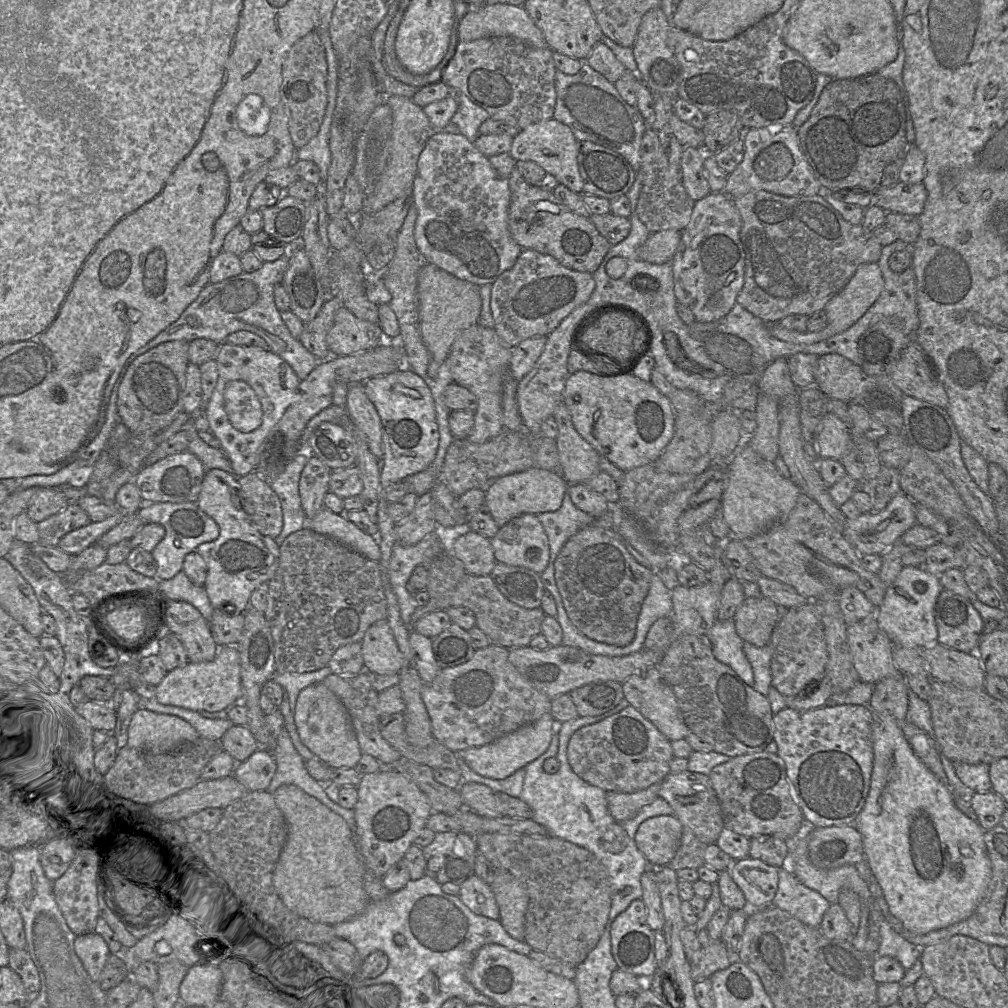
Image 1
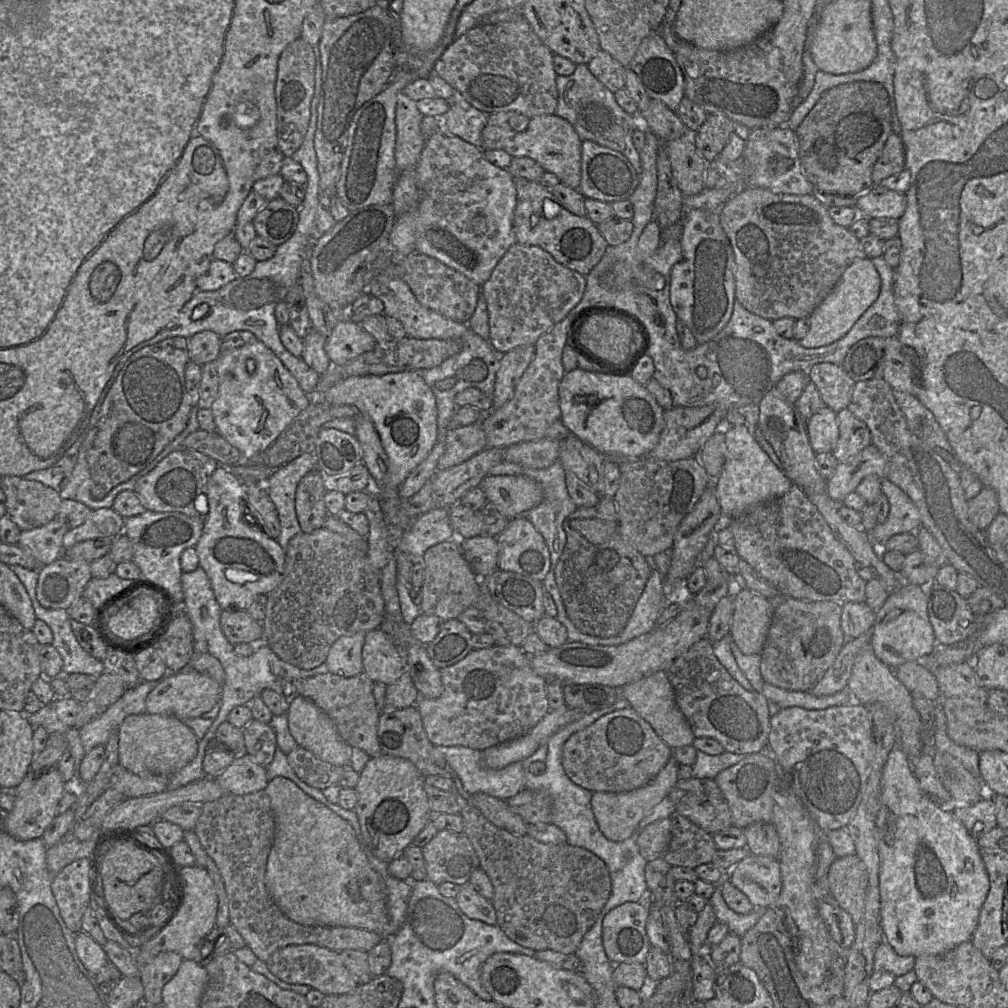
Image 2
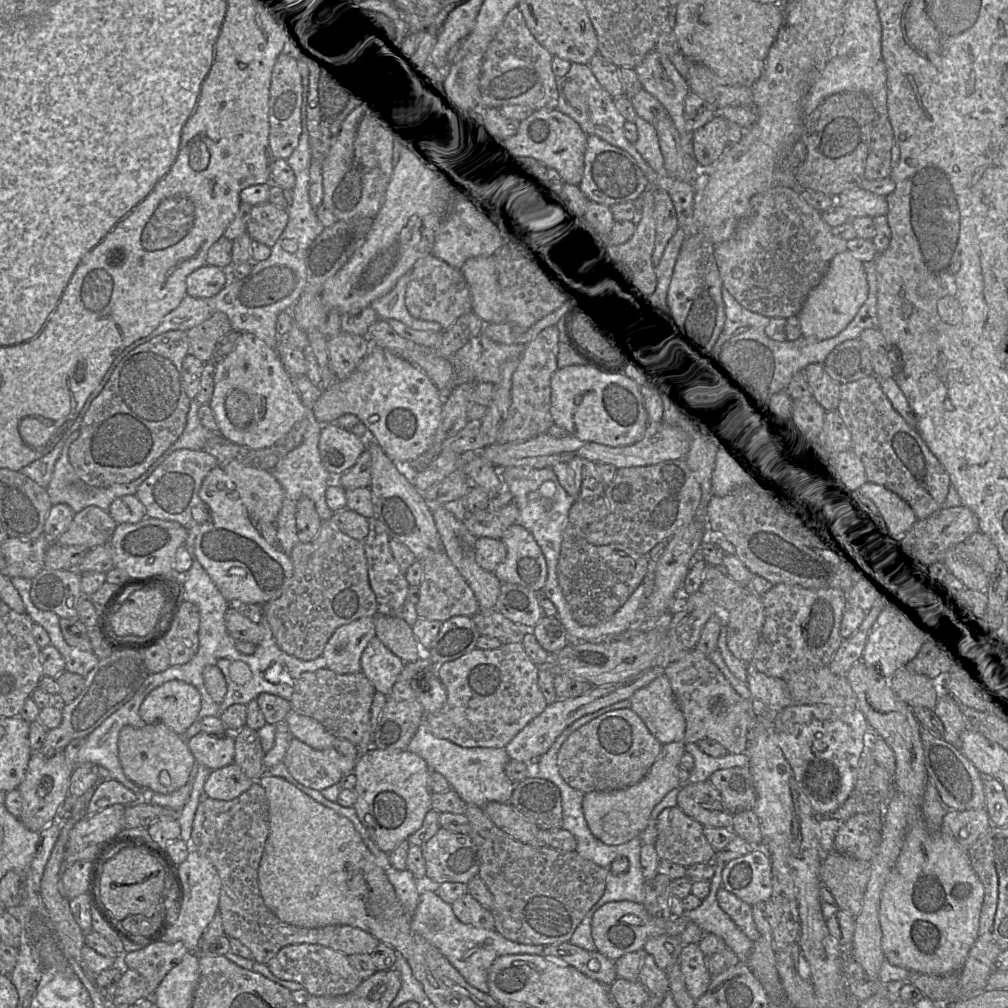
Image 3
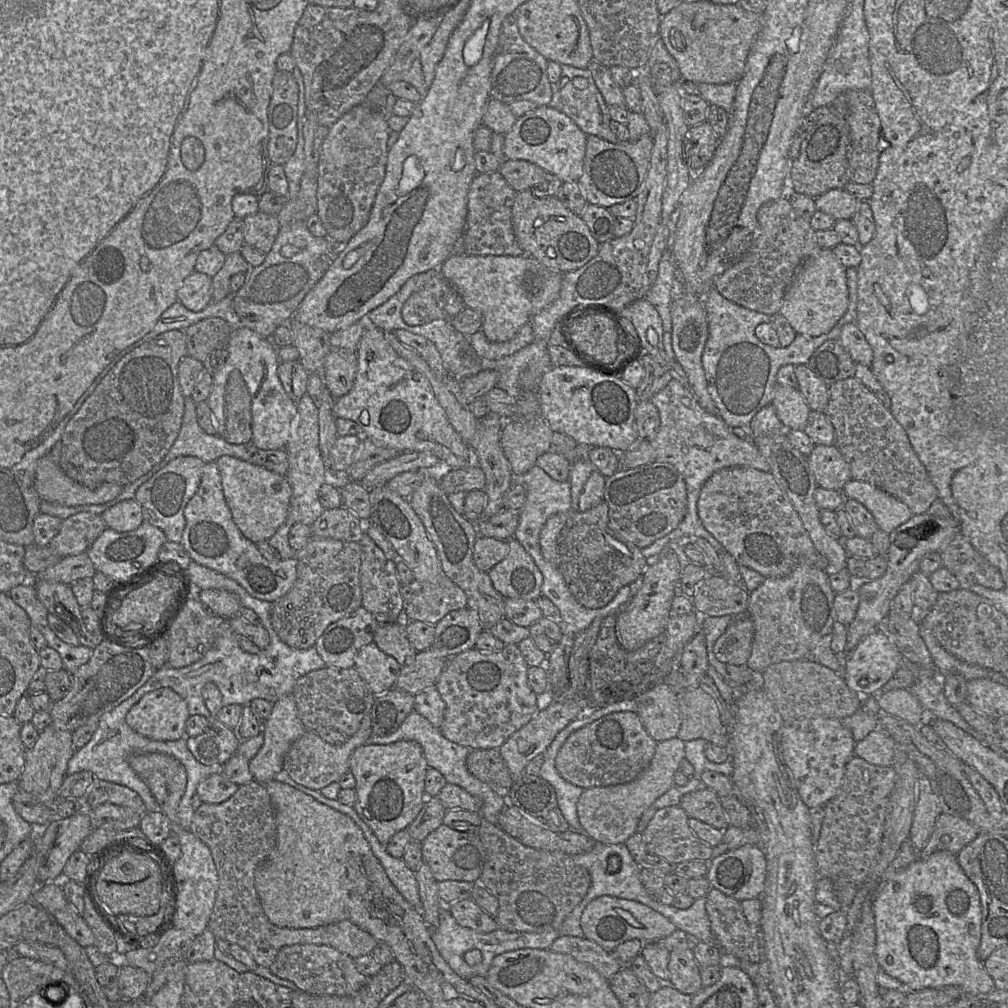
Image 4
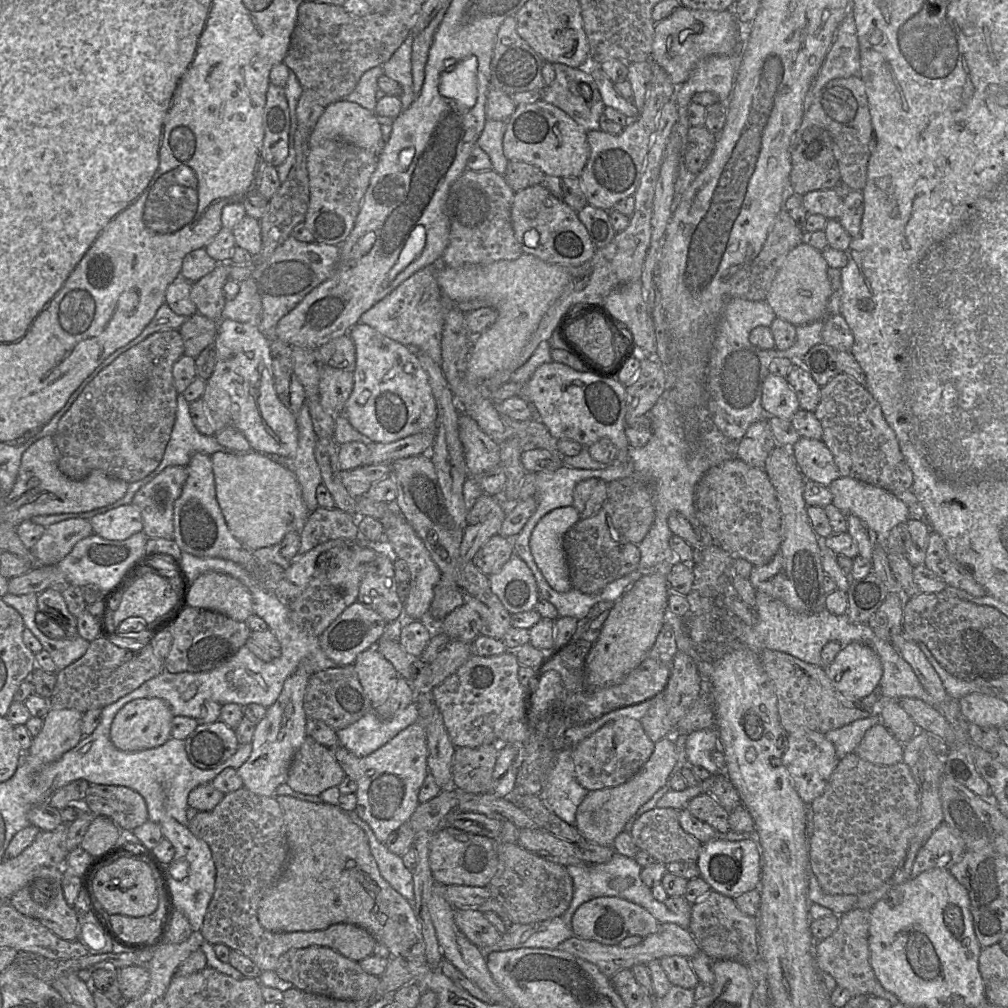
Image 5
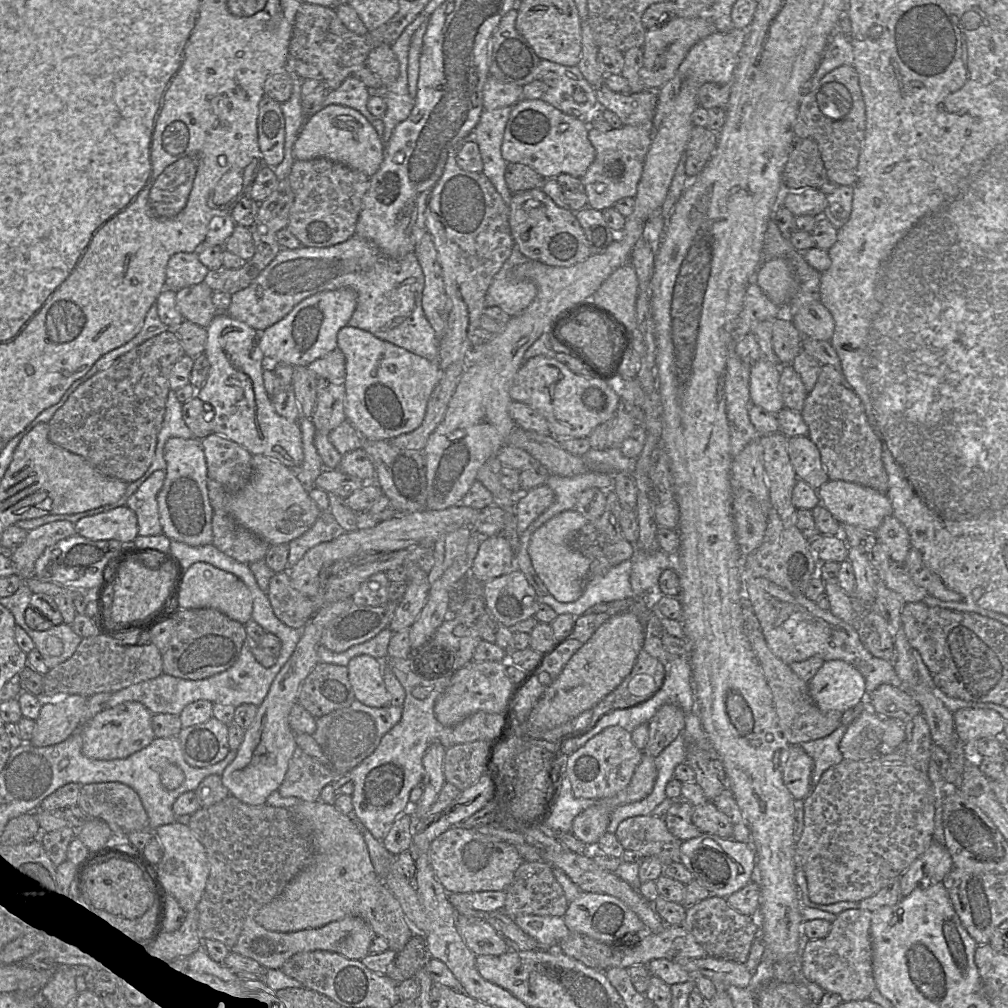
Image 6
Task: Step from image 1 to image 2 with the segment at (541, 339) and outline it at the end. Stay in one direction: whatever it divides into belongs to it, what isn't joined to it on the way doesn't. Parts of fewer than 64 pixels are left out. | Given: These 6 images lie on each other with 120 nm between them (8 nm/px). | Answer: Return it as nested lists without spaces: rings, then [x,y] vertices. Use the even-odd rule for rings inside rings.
[[[534,344],[518,346],[503,354],[496,373],[492,408],[499,408],[513,395],[514,389],[535,355]]]

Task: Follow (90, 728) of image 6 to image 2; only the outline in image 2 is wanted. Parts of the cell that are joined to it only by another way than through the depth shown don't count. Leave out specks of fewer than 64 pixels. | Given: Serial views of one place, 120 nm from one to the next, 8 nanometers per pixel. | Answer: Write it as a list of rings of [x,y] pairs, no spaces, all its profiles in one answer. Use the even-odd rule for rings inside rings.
[[[187,668],[168,673],[146,698],[146,713],[171,715],[179,720],[200,717],[210,711],[220,700],[222,685],[212,678]]]

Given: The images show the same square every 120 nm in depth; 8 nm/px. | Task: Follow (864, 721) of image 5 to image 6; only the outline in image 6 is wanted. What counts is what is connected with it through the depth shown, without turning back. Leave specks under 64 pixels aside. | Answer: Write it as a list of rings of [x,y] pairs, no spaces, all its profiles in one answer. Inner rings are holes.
[[[840,725],[826,737],[803,742],[800,746],[812,758],[811,792],[819,782],[821,775],[831,766],[840,763],[844,758],[839,750],[839,743],[847,730],[847,726]]]

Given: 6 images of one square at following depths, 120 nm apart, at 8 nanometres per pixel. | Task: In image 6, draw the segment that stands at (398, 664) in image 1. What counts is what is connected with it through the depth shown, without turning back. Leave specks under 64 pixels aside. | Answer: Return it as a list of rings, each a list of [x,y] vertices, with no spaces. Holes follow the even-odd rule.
[[[362,654],[351,659],[347,668],[349,682],[357,701],[370,707],[390,704],[390,694],[383,679],[383,661]]]

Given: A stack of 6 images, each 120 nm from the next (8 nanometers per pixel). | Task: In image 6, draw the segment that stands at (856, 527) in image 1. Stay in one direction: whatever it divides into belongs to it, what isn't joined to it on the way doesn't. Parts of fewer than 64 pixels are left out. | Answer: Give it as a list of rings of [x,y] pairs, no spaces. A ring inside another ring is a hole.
[[[829,480],[817,490],[821,504],[841,524],[851,524],[875,531],[887,516],[892,516],[893,508],[885,493],[843,480]]]

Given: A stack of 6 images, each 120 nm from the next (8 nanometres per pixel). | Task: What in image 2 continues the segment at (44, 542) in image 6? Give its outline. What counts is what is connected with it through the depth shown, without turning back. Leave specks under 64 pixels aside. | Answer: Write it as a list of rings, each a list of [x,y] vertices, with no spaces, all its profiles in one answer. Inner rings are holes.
[[[101,508],[91,511],[85,522],[69,530],[63,537],[63,548],[103,537],[116,538],[123,532],[125,519],[112,508]]]

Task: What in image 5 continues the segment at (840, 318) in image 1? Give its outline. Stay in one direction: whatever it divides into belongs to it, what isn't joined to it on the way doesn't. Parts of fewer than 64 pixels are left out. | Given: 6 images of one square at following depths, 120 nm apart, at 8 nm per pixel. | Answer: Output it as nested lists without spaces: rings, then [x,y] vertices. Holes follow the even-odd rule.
[[[804,243],[792,249],[779,268],[766,296],[766,301],[777,318],[794,326],[823,320],[827,316],[827,306],[832,294],[828,268],[819,250]]]

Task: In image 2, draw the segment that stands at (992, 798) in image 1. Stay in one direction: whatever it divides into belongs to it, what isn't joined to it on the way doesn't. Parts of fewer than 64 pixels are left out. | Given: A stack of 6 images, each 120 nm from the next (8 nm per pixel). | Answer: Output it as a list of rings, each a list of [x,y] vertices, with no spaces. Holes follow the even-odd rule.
[[[983,797],[966,807],[956,807],[952,813],[975,839],[997,826],[995,804],[991,797]]]

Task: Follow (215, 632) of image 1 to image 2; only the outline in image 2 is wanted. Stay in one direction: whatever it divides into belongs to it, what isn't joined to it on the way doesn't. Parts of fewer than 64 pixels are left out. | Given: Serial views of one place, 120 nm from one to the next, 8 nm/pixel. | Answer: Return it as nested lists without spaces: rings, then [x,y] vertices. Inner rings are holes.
[[[222,610],[220,626],[227,638],[233,644],[259,644],[263,642],[263,627],[254,620],[246,610]]]

